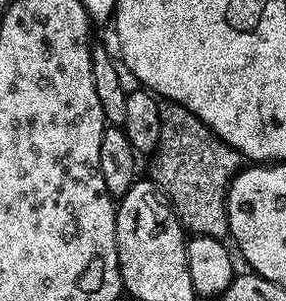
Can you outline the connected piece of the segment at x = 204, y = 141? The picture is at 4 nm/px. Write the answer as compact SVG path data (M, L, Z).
M164 102L160 106L161 113L161 138L159 145L153 152L155 160L151 163L150 178L162 189L179 224L184 232L191 235L208 235L214 239L223 239L228 234L227 229L227 190L231 180L235 178L241 167L241 156L238 151L232 149L228 143L211 134L211 130L191 112L188 107L182 107L180 103Z

